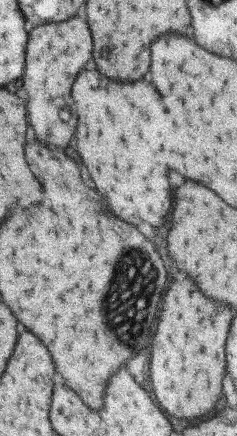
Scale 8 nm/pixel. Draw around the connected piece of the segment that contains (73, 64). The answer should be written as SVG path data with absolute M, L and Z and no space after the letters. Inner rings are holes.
M74 16L64 24L41 24L30 32L28 50L26 50L26 70L22 82L28 94L28 102L26 102L28 118L36 134L36 140L62 148L68 146L72 134L76 132L74 102L70 92L78 72L84 70L90 58L92 58L92 36L82 16ZM62 110L68 112L68 116L66 114L62 116Z

